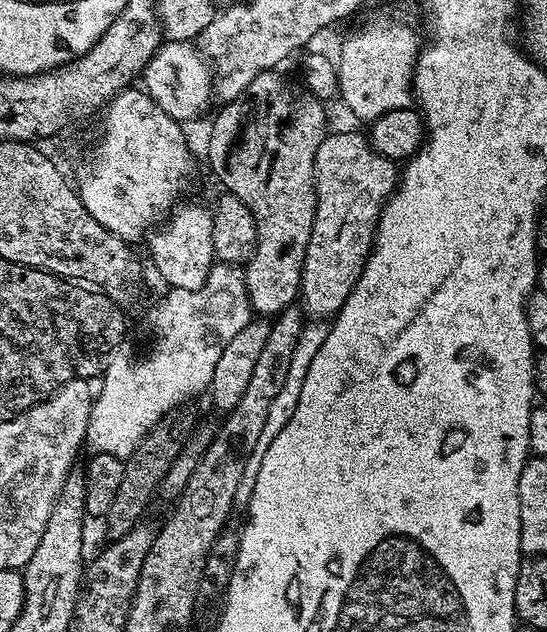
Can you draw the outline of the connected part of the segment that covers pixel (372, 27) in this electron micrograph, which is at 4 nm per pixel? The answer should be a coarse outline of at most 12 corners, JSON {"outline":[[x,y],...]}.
{"outline":[[391,19],[351,32],[339,99],[364,123],[413,101],[421,37]]}

